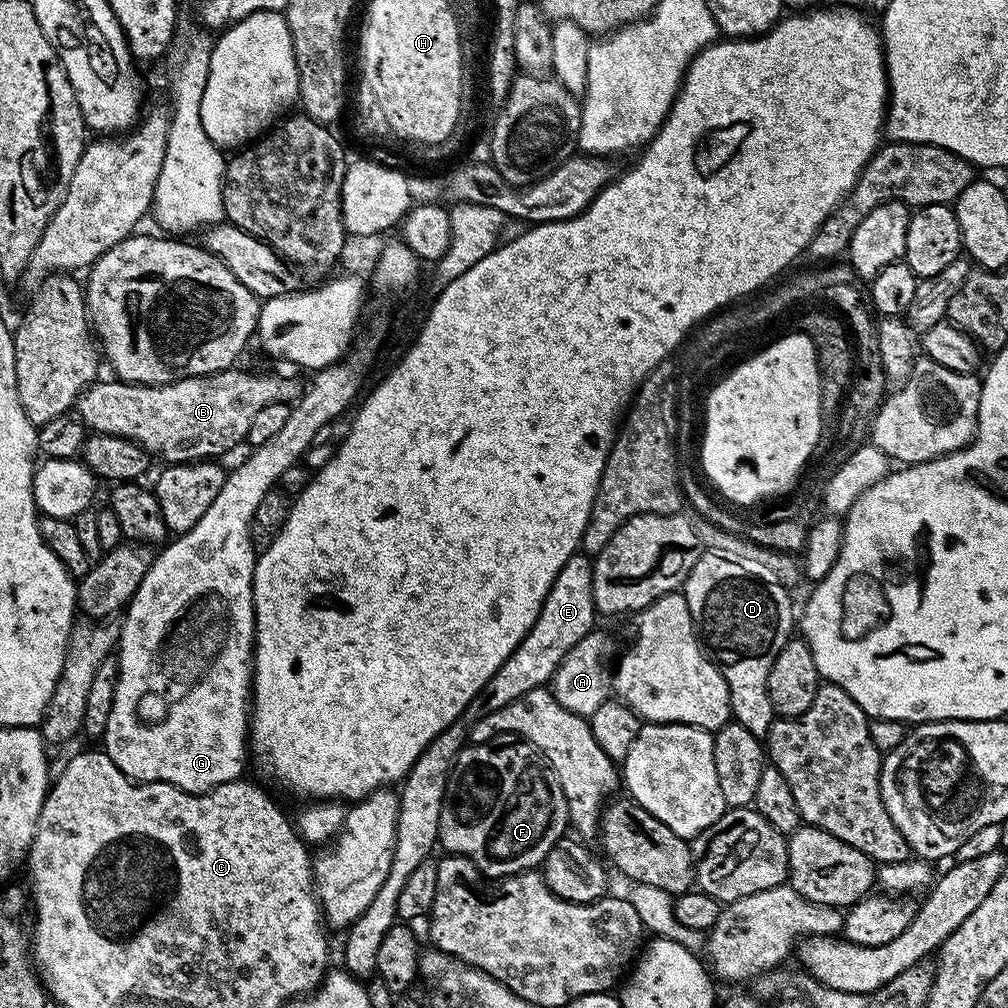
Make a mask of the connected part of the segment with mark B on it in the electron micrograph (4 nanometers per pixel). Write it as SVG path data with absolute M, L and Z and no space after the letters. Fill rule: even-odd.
M233 366L212 376L187 376L185 380L153 385L100 378L76 399L74 412L85 429L133 440L168 464L220 458L223 452L247 441L250 422L254 422L262 406L279 400L295 402L302 395L301 385L292 380L255 376L238 369Z

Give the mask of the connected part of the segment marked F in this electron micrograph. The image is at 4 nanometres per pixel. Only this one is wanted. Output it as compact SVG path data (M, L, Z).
M489 742L487 744L472 744L465 746L458 754L454 770L448 779L448 789L446 790L446 798L442 802L442 822L440 823L440 843L439 847L445 853L454 856L465 856L470 858L470 862L474 862L474 866L478 866L478 870L486 878L503 878L506 876L516 876L520 872L536 870L543 865L546 854L550 850L550 846L554 846L554 842L558 842L561 836L569 831L568 823L568 807L566 806L566 798L562 794L562 786L558 782L558 778L552 773L548 767L547 760L527 742L512 742L516 744L500 744Z

